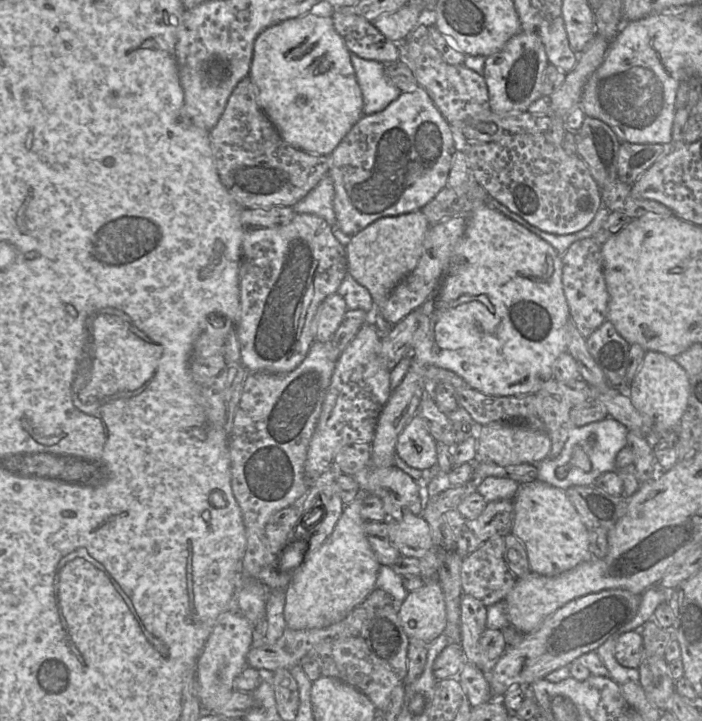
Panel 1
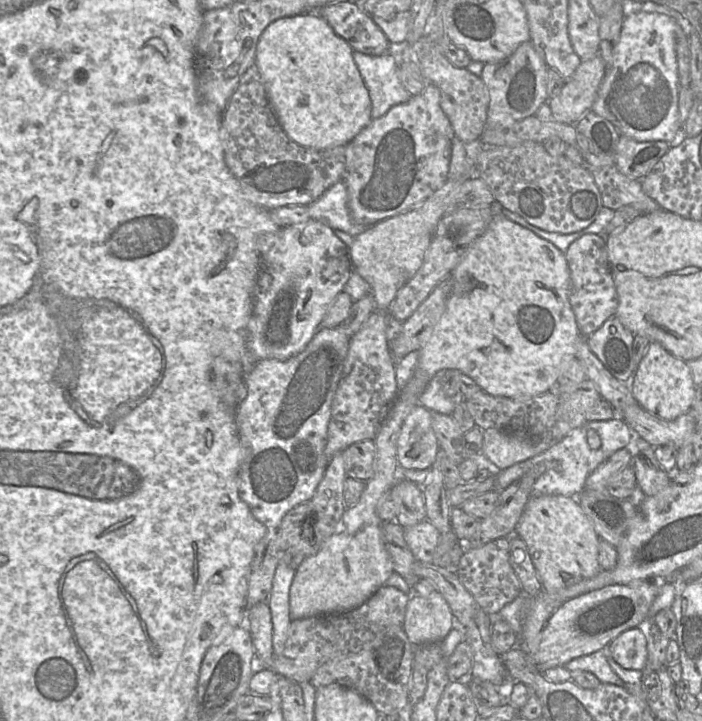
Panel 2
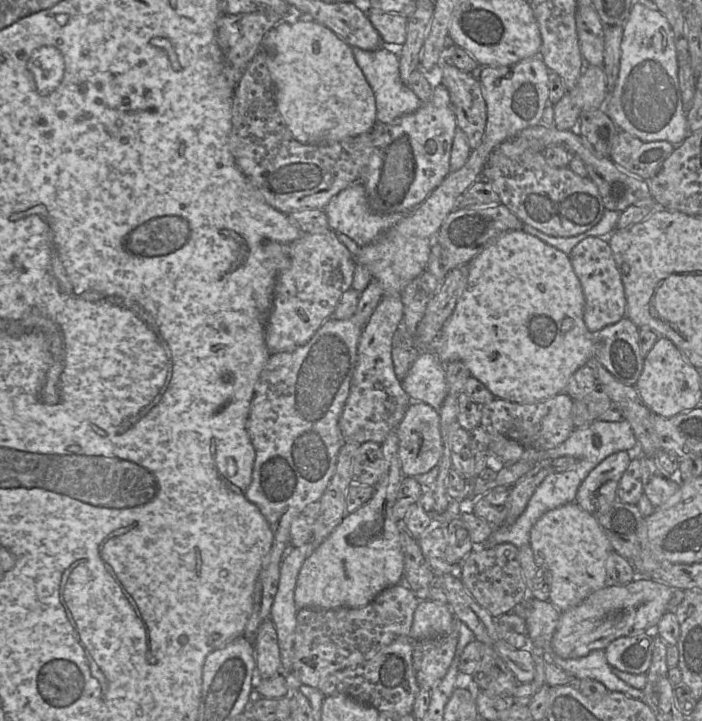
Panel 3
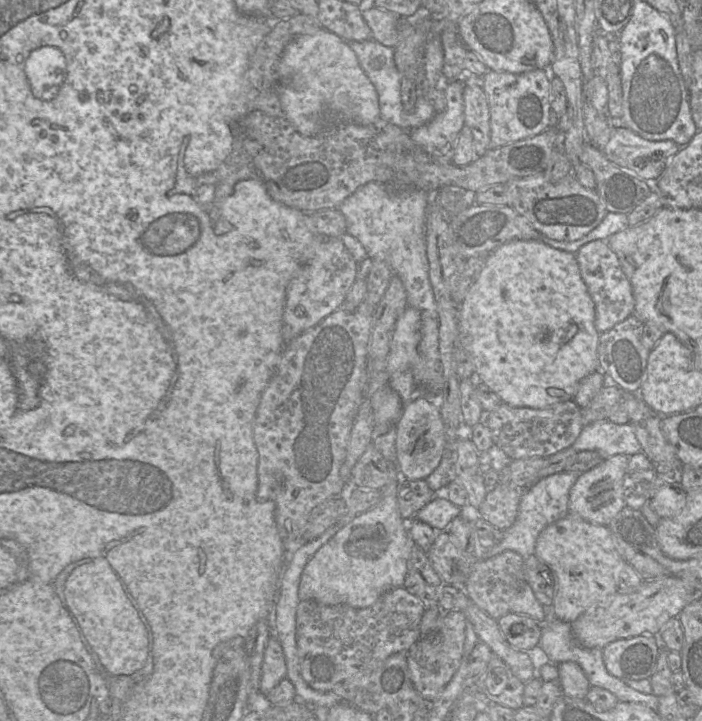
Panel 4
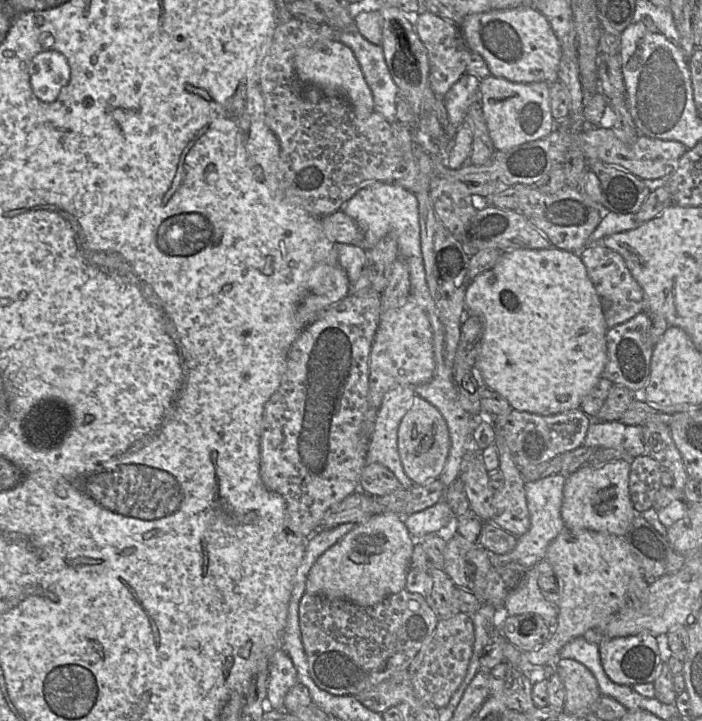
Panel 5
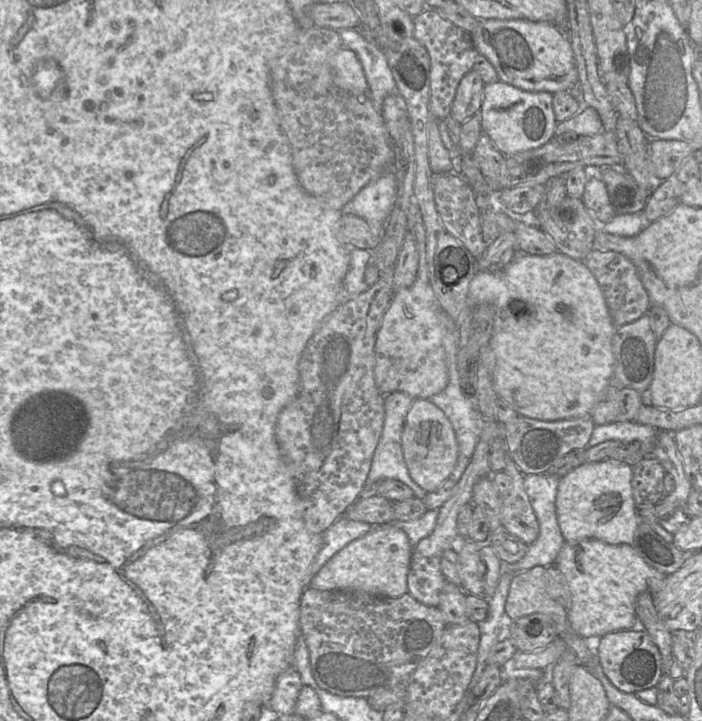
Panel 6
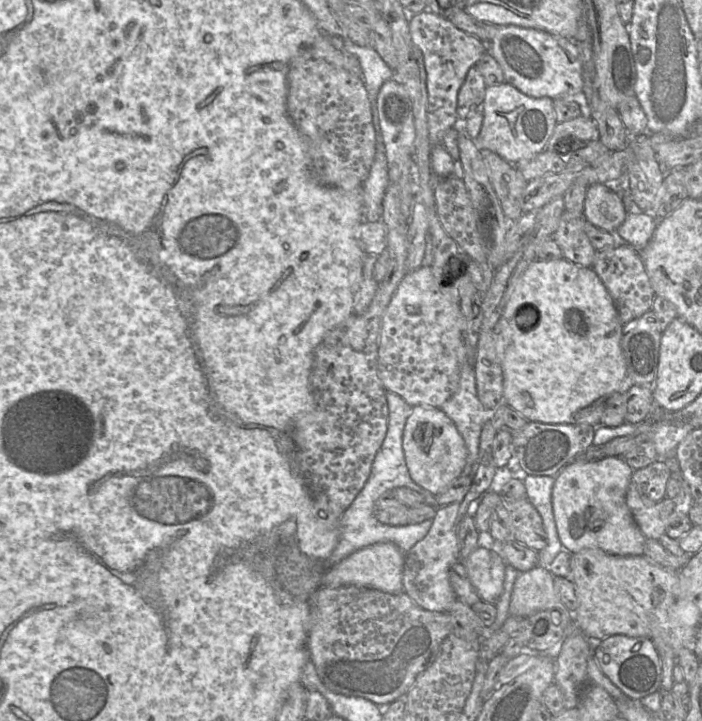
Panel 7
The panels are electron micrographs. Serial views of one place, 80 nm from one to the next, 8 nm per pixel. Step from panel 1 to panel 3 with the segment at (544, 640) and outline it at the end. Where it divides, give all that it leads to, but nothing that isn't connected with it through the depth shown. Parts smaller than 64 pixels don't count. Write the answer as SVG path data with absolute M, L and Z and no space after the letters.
M636 577L624 585L607 585L592 593L579 605L560 614L556 631L552 638L552 649L556 655L564 659L576 659L587 656L592 651L605 650L614 640L644 633L649 629L656 629L661 617L668 611L669 602L674 589L658 581L643 577Z

